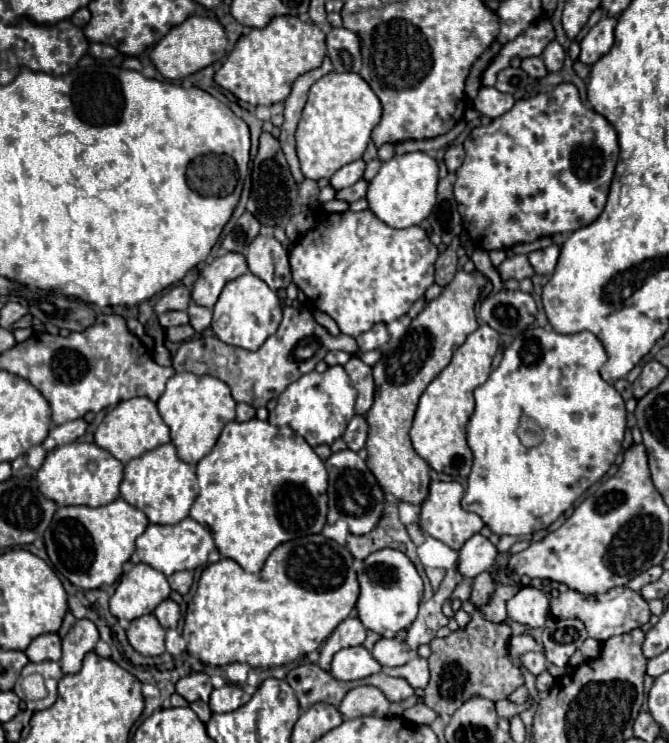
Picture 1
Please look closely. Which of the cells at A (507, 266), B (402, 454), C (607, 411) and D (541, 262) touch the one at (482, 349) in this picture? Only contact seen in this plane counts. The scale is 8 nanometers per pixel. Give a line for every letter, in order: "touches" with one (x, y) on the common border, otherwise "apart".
A: apart
B: touches (423, 392)
C: touches (469, 419)
D: apart

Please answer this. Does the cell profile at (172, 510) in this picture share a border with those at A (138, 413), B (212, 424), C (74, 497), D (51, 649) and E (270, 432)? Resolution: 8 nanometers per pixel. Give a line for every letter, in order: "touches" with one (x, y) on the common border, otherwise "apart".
A: touches (147, 451)
B: touches (179, 455)
C: touches (121, 481)
D: apart
E: touches (196, 490)

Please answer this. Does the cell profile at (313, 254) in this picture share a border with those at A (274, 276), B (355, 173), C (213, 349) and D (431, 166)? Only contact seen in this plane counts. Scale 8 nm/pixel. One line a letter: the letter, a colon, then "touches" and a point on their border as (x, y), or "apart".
A: touches (290, 268)
B: apart
C: touches (348, 334)
D: touches (388, 224)

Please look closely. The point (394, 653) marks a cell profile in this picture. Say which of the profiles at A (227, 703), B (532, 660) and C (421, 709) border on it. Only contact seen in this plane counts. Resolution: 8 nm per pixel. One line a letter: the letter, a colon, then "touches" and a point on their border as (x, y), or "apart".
A: apart
B: apart
C: apart

